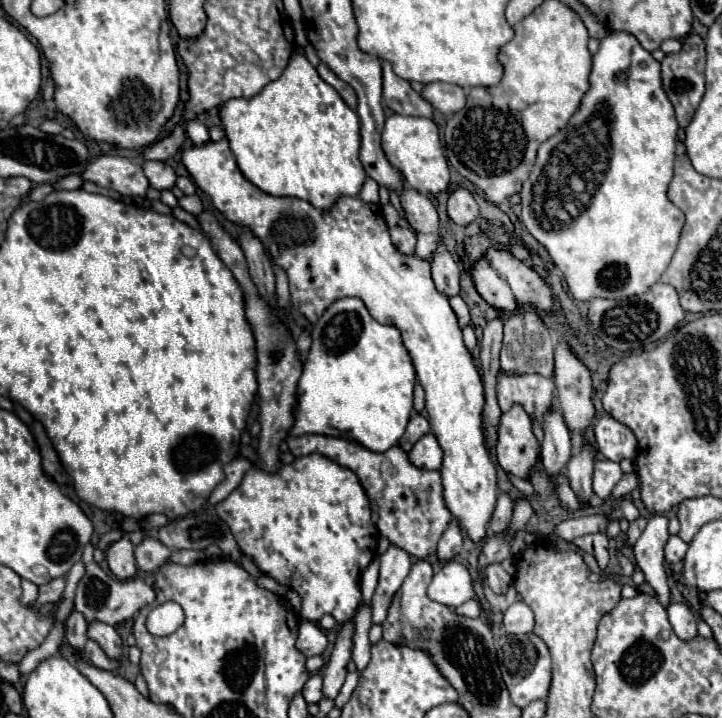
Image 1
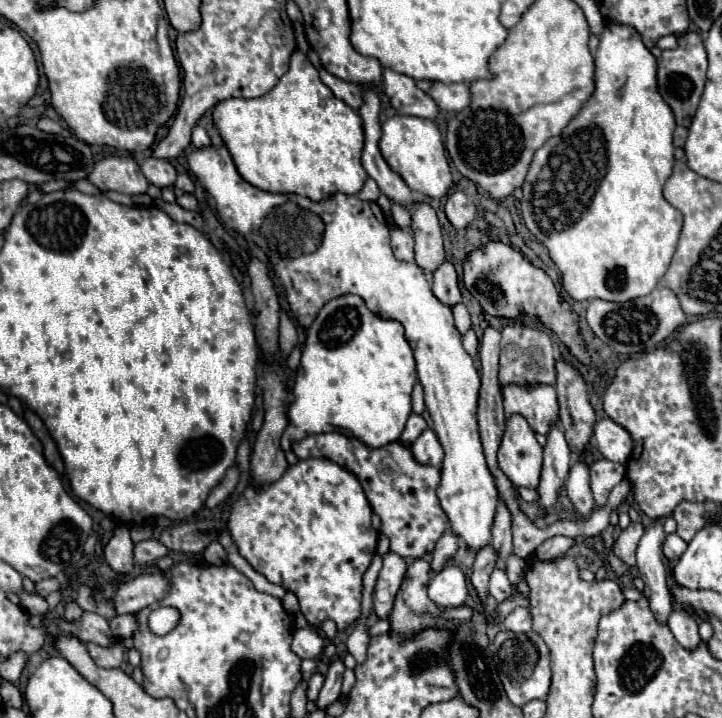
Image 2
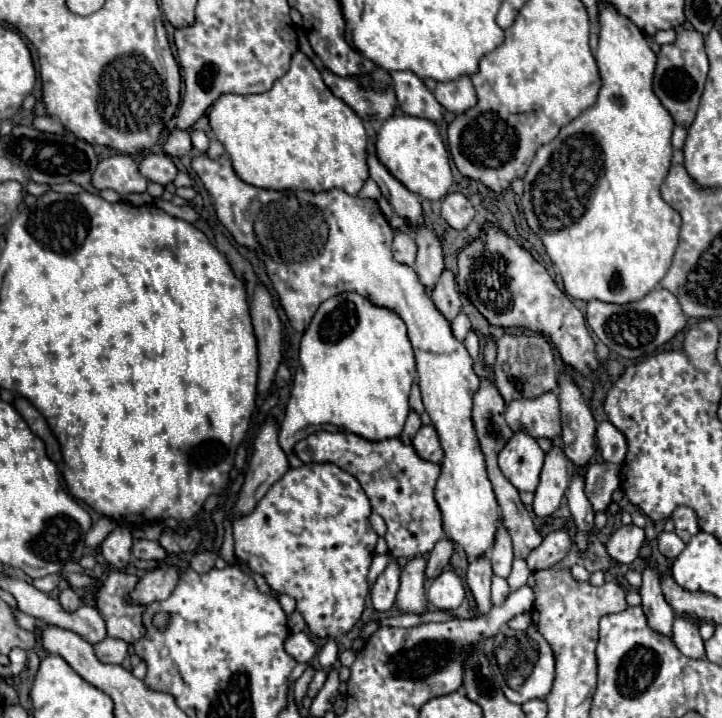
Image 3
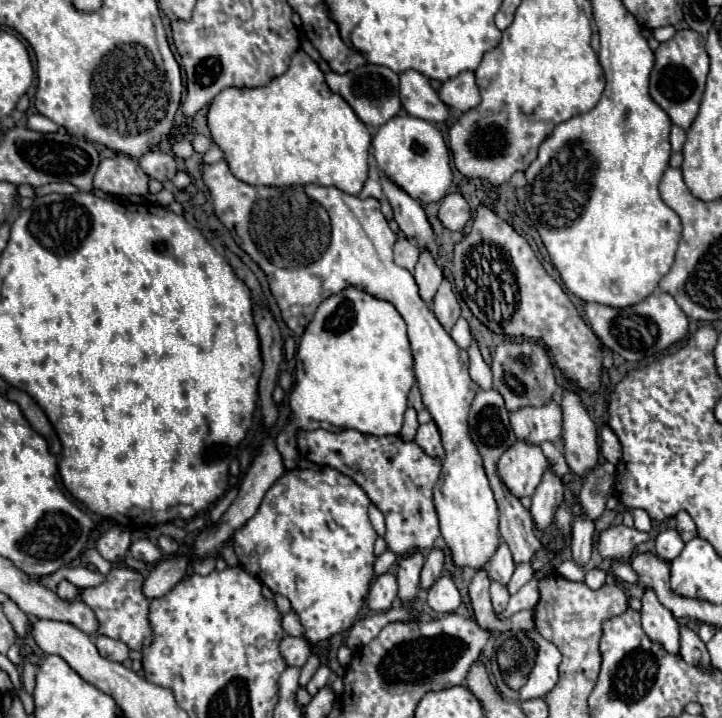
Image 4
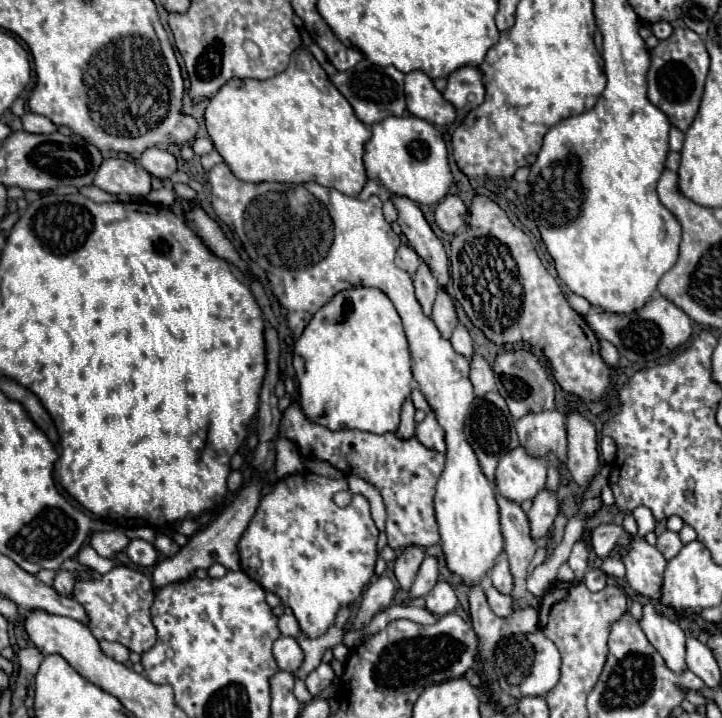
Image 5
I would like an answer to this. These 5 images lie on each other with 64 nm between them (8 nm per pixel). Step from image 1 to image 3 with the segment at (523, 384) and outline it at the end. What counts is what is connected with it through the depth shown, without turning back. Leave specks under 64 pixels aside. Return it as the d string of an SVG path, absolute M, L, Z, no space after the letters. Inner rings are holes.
M548 392L536 400L514 400L506 406L506 422L514 432L528 432L532 438L560 436L558 398Z

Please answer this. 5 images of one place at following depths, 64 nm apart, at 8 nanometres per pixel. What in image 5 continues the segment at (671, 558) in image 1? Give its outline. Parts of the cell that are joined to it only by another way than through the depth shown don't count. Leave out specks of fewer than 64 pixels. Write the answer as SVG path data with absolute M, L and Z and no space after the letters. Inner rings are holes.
M666 530L666 532L662 532L662 534L658 536L656 548L664 554L664 558L666 558L666 560L670 560L672 556L676 556L676 554L680 552L682 542L680 542L680 538L678 538L678 534L676 534L676 532Z

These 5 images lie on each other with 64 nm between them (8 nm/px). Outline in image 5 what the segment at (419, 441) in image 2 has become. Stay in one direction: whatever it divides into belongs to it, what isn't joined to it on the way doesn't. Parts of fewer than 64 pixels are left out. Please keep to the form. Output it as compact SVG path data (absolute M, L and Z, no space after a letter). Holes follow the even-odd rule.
M430 410L426 414L426 418L418 424L416 428L416 436L418 440L426 446L426 448L432 448L432 450L438 450L438 452L444 452L446 450L446 442L444 442L444 428L440 428L438 420L436 420L436 414Z

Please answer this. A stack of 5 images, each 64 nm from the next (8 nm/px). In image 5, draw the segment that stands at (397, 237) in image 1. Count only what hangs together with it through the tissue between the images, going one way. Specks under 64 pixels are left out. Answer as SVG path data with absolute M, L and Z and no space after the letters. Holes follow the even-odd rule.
M402 244L402 246L398 248L398 252L396 252L396 264L398 264L398 268L402 268L402 270L406 270L410 276L414 276L414 274L416 274L416 268L420 266L420 256L418 256L410 246Z

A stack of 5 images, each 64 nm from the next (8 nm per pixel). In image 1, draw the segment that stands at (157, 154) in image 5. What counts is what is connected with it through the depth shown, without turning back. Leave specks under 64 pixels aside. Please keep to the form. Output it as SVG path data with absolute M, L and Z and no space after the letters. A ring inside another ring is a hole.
M148 160L148 162L144 162L142 168L144 168L144 174L146 174L150 186L154 186L154 188L158 188L158 190L168 190L168 188L172 188L174 182L176 182L174 170L172 170L168 164L164 164L164 162Z

